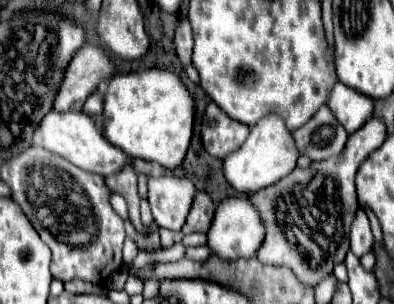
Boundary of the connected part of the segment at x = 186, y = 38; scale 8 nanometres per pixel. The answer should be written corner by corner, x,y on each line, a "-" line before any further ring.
184,18
184,20
180,20
180,24
176,28
176,34
174,34
174,48
176,48
176,54
178,54
180,62
182,62
182,66
188,66
192,62
190,60
192,44
194,44
192,28
188,24
188,18

